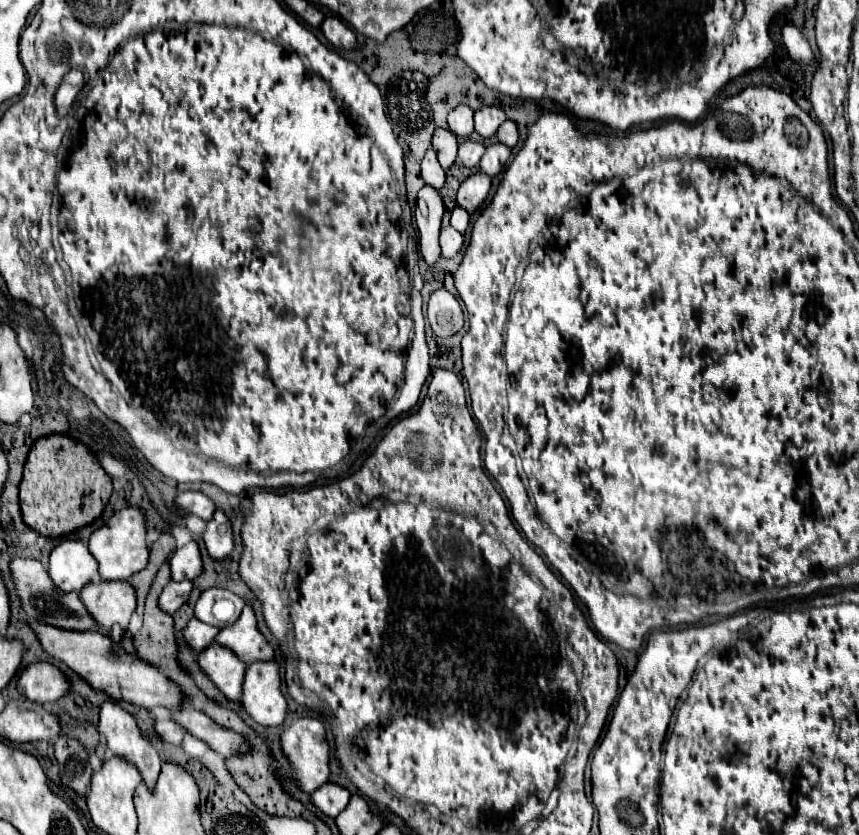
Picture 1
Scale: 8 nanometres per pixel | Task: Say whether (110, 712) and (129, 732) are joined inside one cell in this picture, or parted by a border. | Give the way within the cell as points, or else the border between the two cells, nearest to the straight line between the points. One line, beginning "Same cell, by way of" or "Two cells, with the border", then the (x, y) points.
Same cell, by way of (126, 732)

